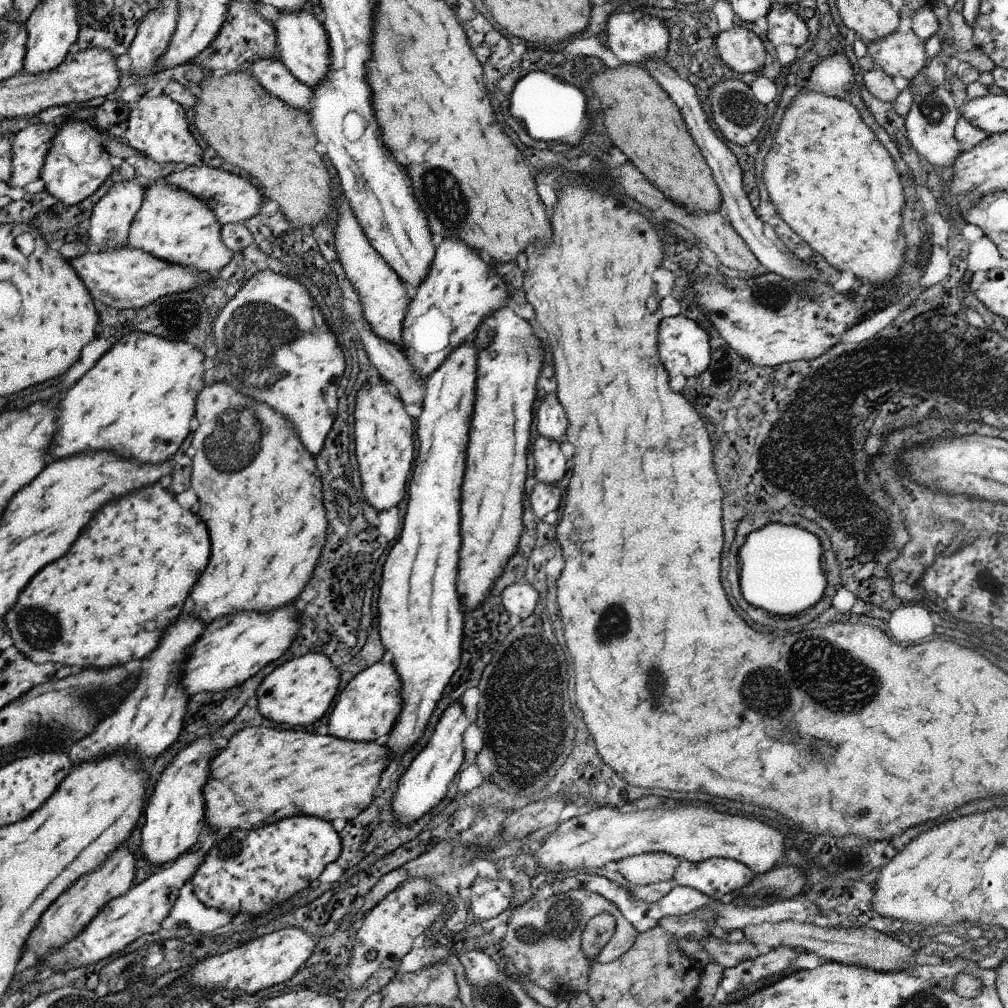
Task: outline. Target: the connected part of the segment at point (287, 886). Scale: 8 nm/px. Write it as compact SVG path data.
M293 816L283 818L277 824L267 824L265 828L249 828L249 830L231 830L219 832L205 846L207 858L193 876L193 894L207 908L217 908L219 912L227 912L229 916L249 916L247 922L259 918L261 914L269 914L275 906L289 900L295 892L307 890L307 886L339 856L341 844L337 832L331 828L331 822L321 818L305 818Z

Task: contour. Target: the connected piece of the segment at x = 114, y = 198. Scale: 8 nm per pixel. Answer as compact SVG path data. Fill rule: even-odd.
M135 180L117 182L113 184L93 206L89 224L83 228L89 236L89 246L93 252L107 252L107 250L119 250L127 246L127 232L133 226L133 220L137 218L137 212L141 212L141 202L145 200L145 188L139 186Z

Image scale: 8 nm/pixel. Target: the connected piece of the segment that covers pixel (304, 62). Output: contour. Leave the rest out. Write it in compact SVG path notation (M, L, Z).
M301 8L295 12L279 12L277 26L273 28L275 28L275 44L279 48L277 60L285 64L289 72L293 72L293 78L297 78L297 82L309 86L309 90L317 86L329 72L329 46L327 46L329 34L325 32L323 24L317 22L309 10Z

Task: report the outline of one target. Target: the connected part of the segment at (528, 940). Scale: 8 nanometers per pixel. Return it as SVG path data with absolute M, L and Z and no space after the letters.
M583 888L559 892L555 896L539 900L537 904L525 902L517 910L513 910L507 922L507 932L501 940L501 950L505 954L505 960L509 960L519 970L519 974L527 976L533 986L539 986L551 994L563 996L575 990L577 986L585 988L585 984L589 982L587 974L591 972L591 968L587 958L579 950L579 940L587 920L601 912L611 914L617 924L615 924L615 934L599 952L597 962L609 964L613 960L619 960L625 952L629 952L629 948L633 948L637 938L637 928L633 928L633 924L625 920L621 910L615 904L611 904L607 898Z

